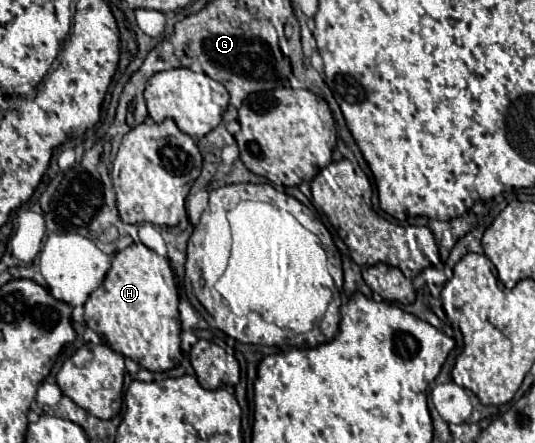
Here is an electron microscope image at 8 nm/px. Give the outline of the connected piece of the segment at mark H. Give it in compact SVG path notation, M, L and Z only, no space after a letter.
M133 243L113 255L111 269L101 287L95 289L85 303L83 319L113 351L133 359L143 369L167 371L177 365L177 359L183 359L177 303L179 297L169 261L143 243Z

